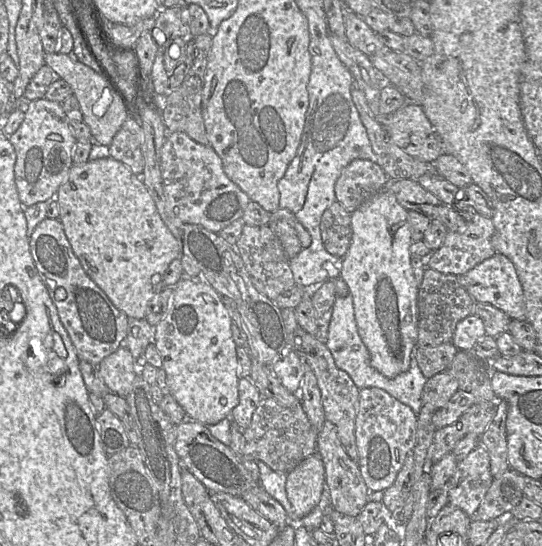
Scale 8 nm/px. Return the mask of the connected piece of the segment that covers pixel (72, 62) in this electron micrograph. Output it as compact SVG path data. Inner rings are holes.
M46 53L45 63L71 86L73 94L80 104L84 120L90 128L93 141L96 144L109 147L123 123L129 116L132 116L131 106L122 99L102 73L97 73L79 62L75 56Z

